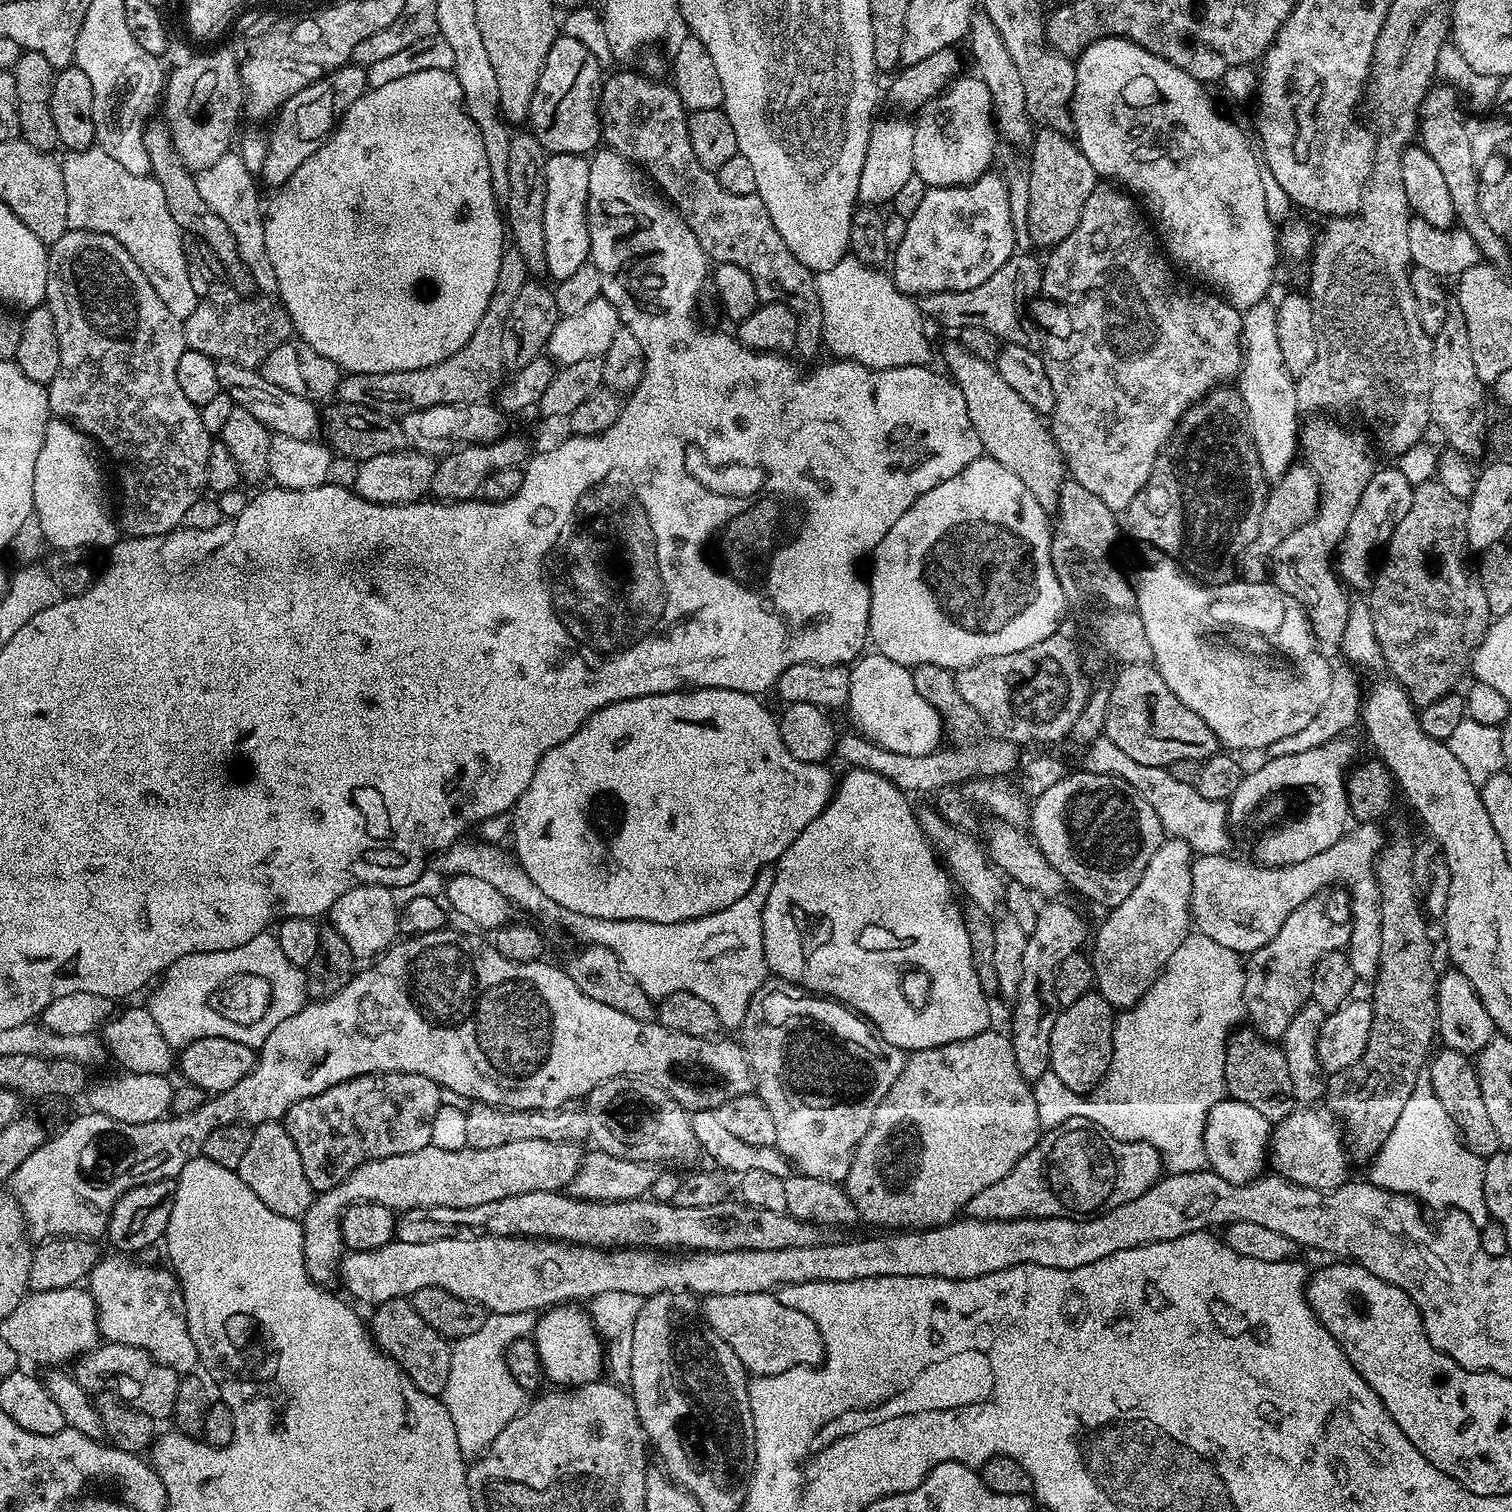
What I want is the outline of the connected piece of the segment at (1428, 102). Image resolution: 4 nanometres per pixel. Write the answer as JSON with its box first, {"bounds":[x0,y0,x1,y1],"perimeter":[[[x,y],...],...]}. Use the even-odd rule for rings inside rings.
{"bounds":[1418,86,1508,266],"perimeter":[[[1451,86],[1433,87],[1424,99],[1420,107],[1420,119],[1418,124],[1418,136],[1422,146],[1438,162],[1442,175],[1446,181],[1446,187],[1450,190],[1450,199],[1454,201],[1454,214],[1456,224],[1474,238],[1481,257],[1485,261],[1497,266],[1504,266],[1508,260],[1508,252],[1504,249],[1504,236],[1501,232],[1491,228],[1479,210],[1479,188],[1482,183],[1482,176],[1476,173],[1476,156],[1478,148],[1470,133],[1466,132],[1464,121],[1466,112],[1462,97],[1455,88]],[[1461,104],[1461,105],[1460,105]],[[1464,107],[1464,108],[1463,108]],[[1424,139],[1424,140],[1423,140]]]}

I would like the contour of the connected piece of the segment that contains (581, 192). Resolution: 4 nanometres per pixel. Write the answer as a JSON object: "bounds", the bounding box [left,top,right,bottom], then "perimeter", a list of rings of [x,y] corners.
{"bounds":[546,152,590,282],"perimeter":[[[557,152],[546,159],[546,272],[559,282],[570,278],[578,266],[589,263],[588,191],[590,166],[584,156]]]}

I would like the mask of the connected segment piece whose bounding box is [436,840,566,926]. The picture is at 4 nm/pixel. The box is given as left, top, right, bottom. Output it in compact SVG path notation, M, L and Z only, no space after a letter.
M466 840L457 841L449 848L445 848L439 853L438 862L440 870L445 877L457 876L458 874L474 874L476 878L485 879L490 882L495 889L502 890L509 897L512 897L513 905L528 910L530 913L538 916L554 925L561 926L564 922L565 907L558 906L552 898L542 894L542 890L535 886L533 880L528 874L513 860L513 857L502 850L499 845L492 845L483 842L466 842Z

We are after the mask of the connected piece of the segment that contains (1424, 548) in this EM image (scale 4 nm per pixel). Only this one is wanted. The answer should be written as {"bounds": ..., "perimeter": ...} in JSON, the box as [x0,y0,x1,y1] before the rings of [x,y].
{"bounds":[1366,478,1493,706],"perimeter":[[[1436,478],[1415,485],[1410,510],[1395,521],[1394,531],[1386,541],[1388,557],[1381,568],[1379,565],[1366,600],[1372,610],[1374,634],[1387,671],[1393,672],[1389,673],[1417,706],[1434,702],[1457,687],[1460,675],[1469,667],[1473,652],[1493,619],[1490,606],[1486,606],[1486,590],[1482,590],[1473,573],[1472,576],[1468,573],[1468,564],[1464,561],[1464,552],[1468,548],[1467,521],[1466,500],[1454,497]]]}

